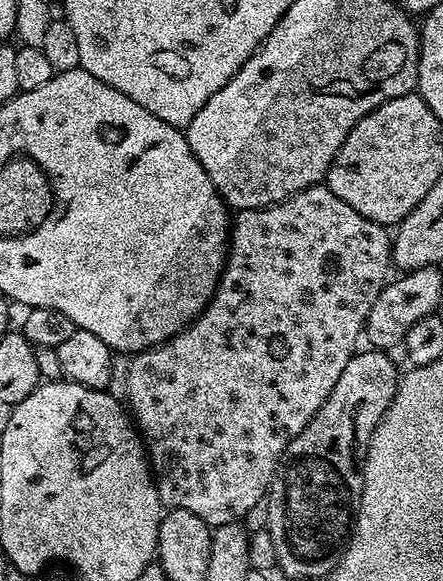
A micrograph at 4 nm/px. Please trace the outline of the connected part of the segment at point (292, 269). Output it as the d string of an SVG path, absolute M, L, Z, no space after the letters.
M323 183L302 189L299 193L293 194L292 197L286 197L284 201L278 201L275 205L269 205L265 209L240 209L234 214L233 224L229 229L229 256L226 258L223 272L219 275L219 283L215 286L215 293L211 297L211 300L208 301L207 306L203 308L203 312L186 327L180 329L179 332L174 334L170 339L156 344L154 347L148 347L142 351L136 352L134 356L130 358L132 361L127 365L127 377L125 373L125 388L127 391L126 404L129 406L130 416L137 426L142 436L143 444L147 450L149 464L155 478L155 490L159 492L160 506L166 507L167 509L193 511L193 515L197 515L204 523L212 527L216 525L234 525L240 519L243 519L239 517L245 516L250 509L255 509L258 505L260 508L261 502L266 498L271 488L271 479L275 476L275 469L279 465L281 458L283 458L283 452L287 450L287 445L311 422L315 412L325 403L325 399L329 399L333 387L337 387L337 379L341 379L341 371L345 371L349 359L354 357L357 352L357 346L355 346L355 344L361 341L361 338L364 336L369 311L373 307L373 303L377 303L377 295L382 291L384 285L386 285L389 280L389 274L387 274L387 272L392 272L393 269L391 259L392 240L392 234L388 232L384 226L377 224L373 219L365 219L365 215L353 211L353 207L349 207L349 203L337 199L337 195L333 195L333 191L328 189L326 184Z

